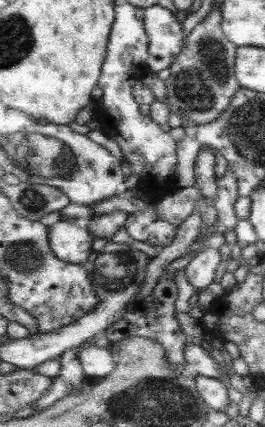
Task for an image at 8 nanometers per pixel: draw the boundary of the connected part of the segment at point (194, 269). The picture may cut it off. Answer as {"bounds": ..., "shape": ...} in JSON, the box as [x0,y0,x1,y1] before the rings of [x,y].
{"bounds":[184,247,223,289],"shape":[[[207,247],[199,250],[184,267],[186,278],[196,289],[207,289],[207,286],[214,282],[215,273],[217,273],[221,261],[223,261],[223,257],[219,248]]]}

